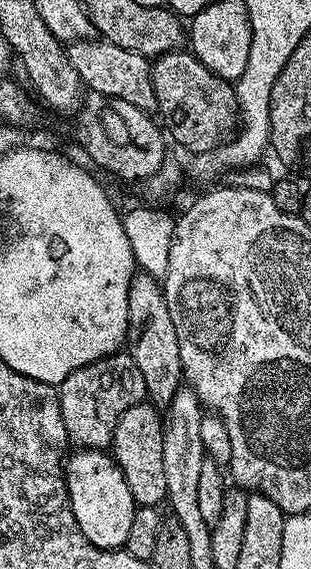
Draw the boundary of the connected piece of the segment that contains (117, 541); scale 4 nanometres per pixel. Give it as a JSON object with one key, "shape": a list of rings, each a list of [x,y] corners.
{"shape":[[[103,450],[72,451],[65,460],[65,479],[73,518],[77,518],[81,534],[98,548],[122,549],[129,538],[129,525],[133,523],[137,505],[114,455]]]}

